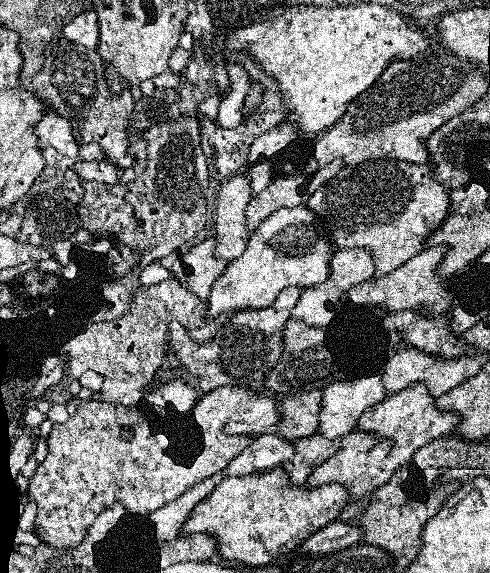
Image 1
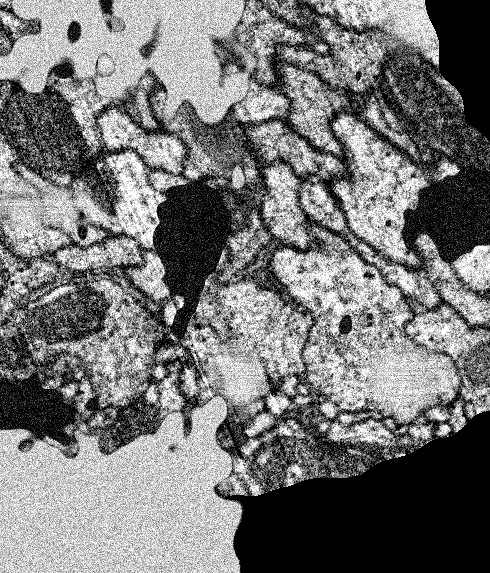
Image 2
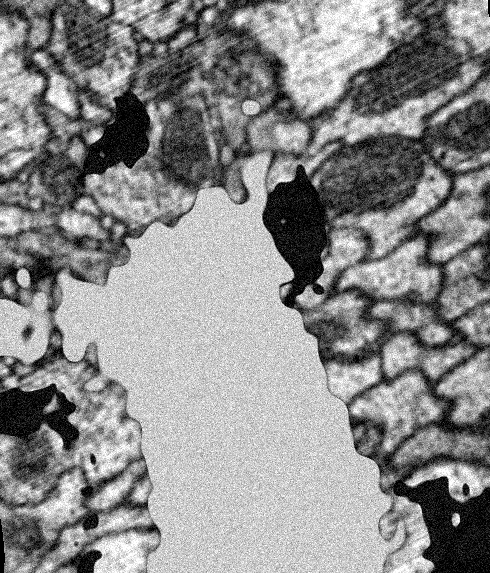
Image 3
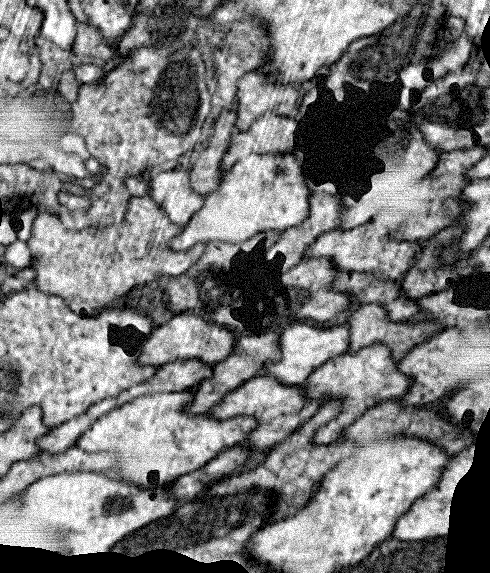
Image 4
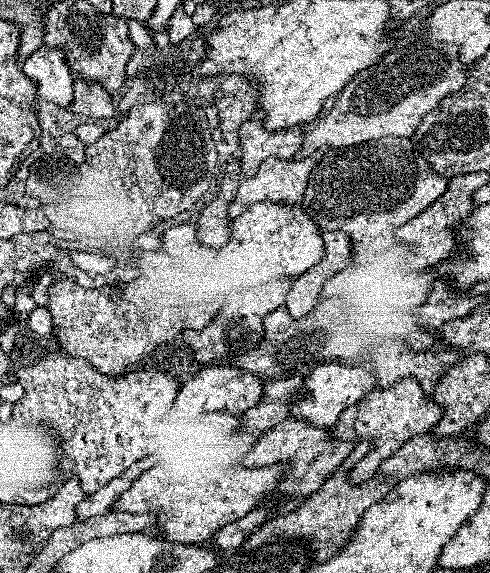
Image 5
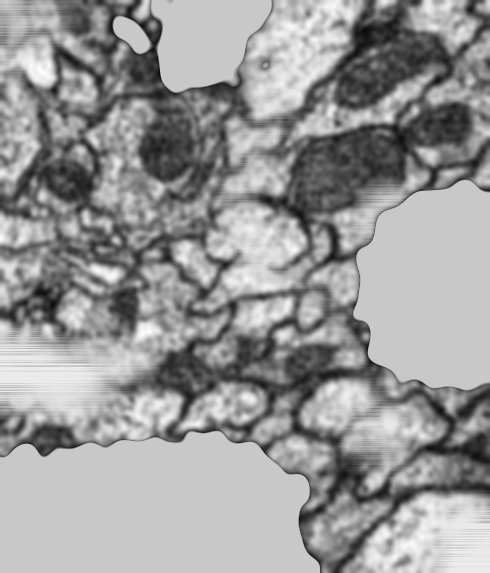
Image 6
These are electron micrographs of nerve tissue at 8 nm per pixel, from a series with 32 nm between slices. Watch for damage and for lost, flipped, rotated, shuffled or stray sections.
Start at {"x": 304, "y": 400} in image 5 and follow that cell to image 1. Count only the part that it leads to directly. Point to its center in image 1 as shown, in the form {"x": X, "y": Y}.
{"x": 345, "y": 400}

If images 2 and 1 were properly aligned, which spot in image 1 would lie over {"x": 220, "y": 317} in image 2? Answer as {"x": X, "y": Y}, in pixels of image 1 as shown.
{"x": 138, "y": 322}

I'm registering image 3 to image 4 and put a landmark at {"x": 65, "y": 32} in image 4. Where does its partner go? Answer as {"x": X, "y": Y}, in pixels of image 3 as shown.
{"x": 66, "y": 96}

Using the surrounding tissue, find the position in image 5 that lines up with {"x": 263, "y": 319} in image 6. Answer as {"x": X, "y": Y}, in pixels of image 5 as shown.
{"x": 251, "y": 309}

